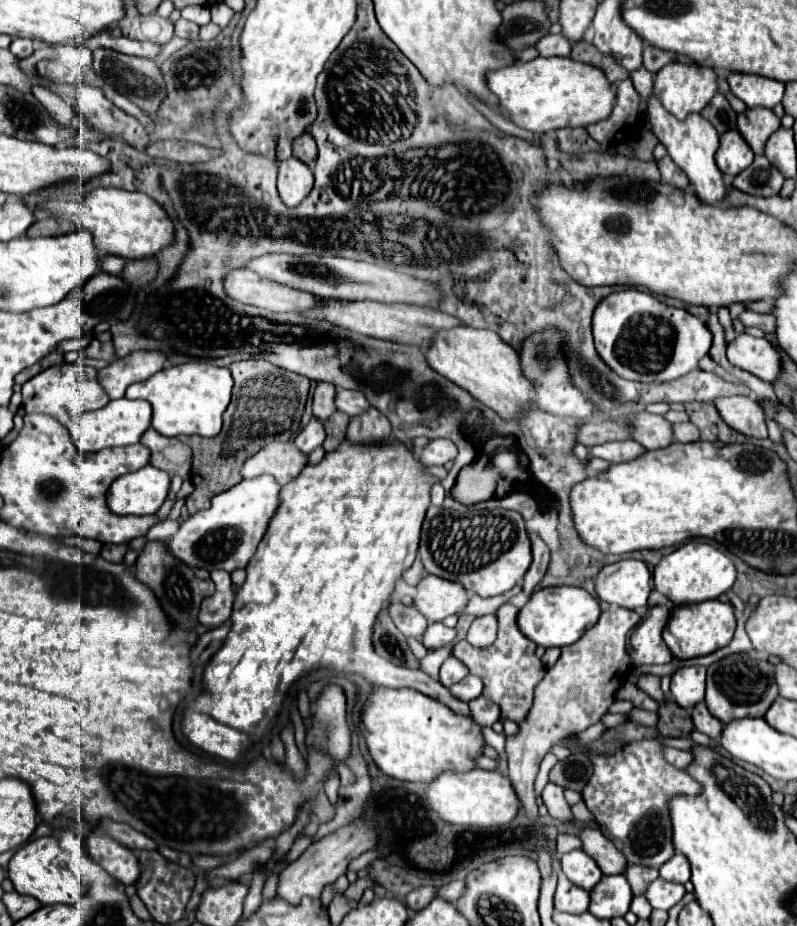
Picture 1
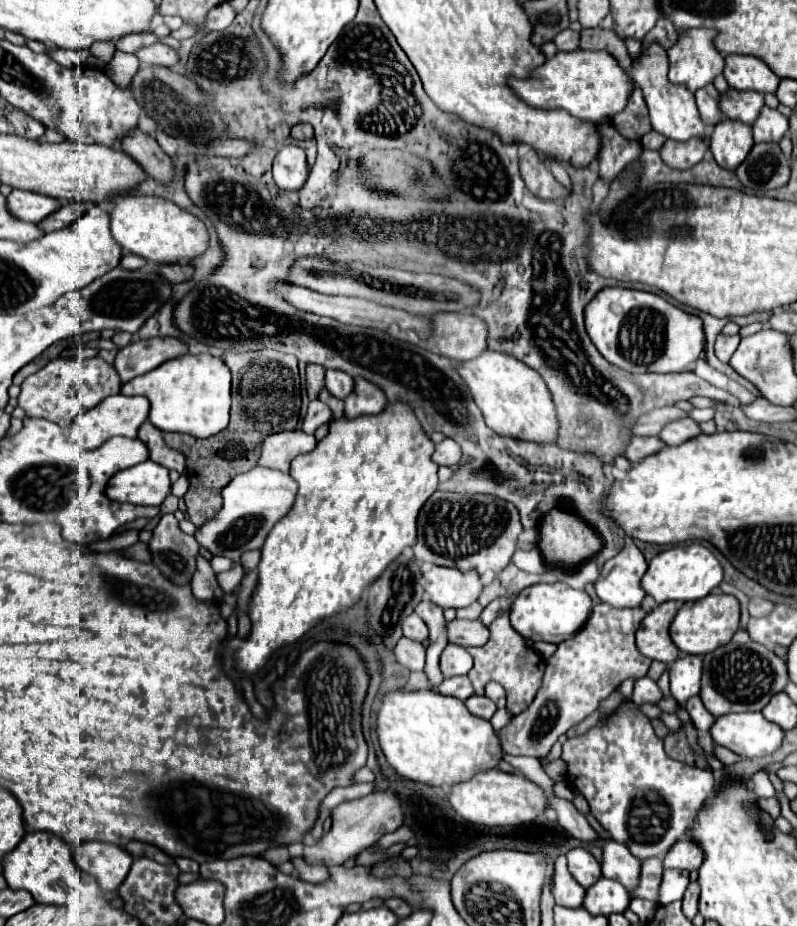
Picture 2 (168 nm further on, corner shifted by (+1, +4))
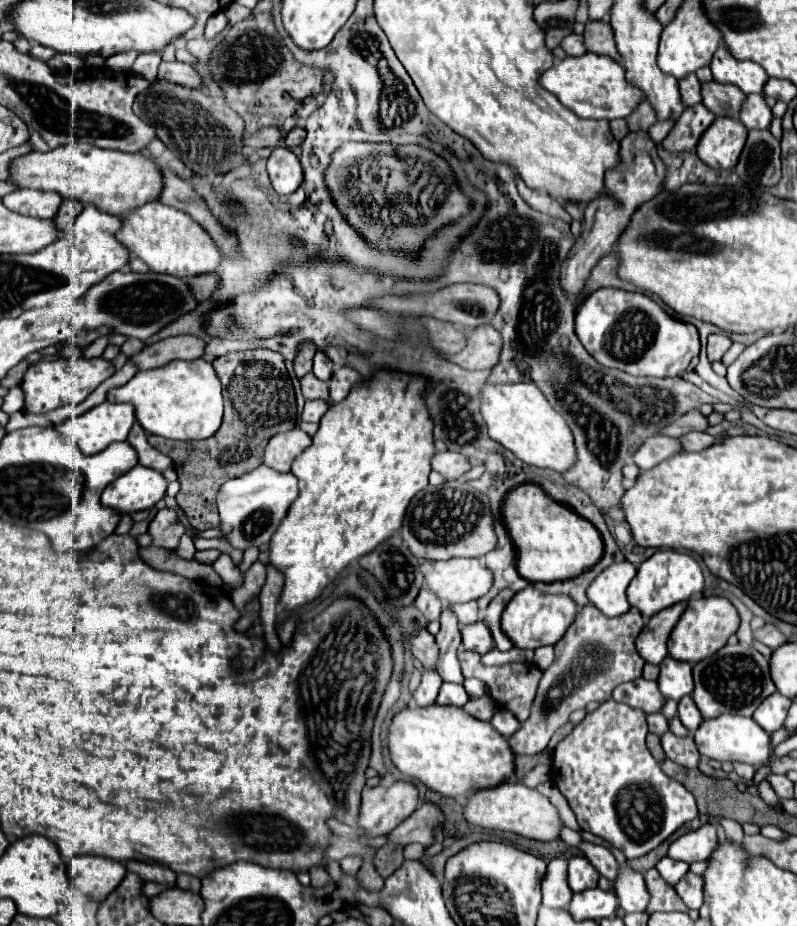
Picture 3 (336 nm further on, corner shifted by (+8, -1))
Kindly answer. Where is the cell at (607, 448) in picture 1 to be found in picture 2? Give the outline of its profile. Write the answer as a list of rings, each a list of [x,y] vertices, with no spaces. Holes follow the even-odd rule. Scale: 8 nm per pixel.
[[[634,437],[634,439],[630,439],[630,443],[622,451],[622,455],[630,463],[636,463],[636,461],[660,451],[662,447],[664,447],[664,443],[658,437]]]

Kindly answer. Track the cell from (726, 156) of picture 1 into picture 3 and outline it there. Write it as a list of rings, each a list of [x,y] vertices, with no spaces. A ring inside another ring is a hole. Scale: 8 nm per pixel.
[[[717,118],[699,138],[697,156],[715,170],[735,168],[745,146],[747,128],[737,118]]]

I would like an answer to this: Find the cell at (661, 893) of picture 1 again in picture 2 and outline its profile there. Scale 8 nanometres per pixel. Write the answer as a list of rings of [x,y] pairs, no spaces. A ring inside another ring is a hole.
[[[664,871],[660,889],[658,889],[658,901],[660,905],[668,905],[672,901],[680,901],[686,887],[688,887],[688,873],[686,871]]]

